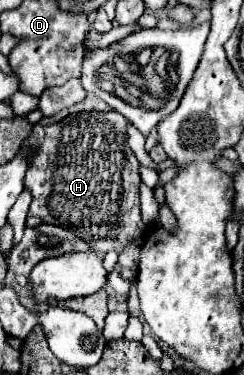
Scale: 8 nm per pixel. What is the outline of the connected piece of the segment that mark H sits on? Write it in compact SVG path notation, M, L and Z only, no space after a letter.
M89 111L69 115L51 125L37 123L33 125L29 139L25 139L25 145L37 147L37 155L33 155L23 179L25 189L33 197L25 221L27 227L55 223L87 241L97 253L121 253L129 243L143 237L145 225L139 213L139 161L127 143L127 119L123 115L117 115L117 111Z

